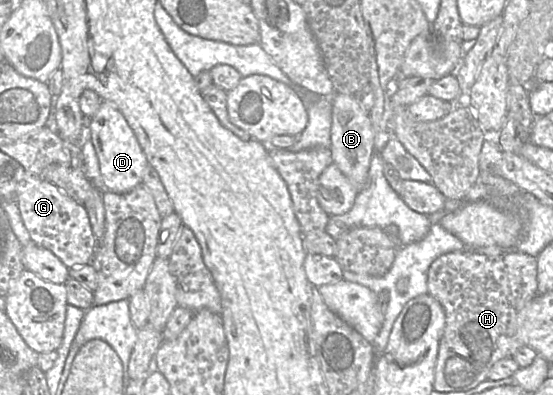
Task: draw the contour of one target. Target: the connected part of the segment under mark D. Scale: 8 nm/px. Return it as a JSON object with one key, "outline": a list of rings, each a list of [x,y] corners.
{"outline":[[[102,101],[97,112],[89,117],[89,120],[90,139],[99,161],[102,189],[121,194],[142,185],[143,172],[148,161],[121,111],[114,104]]]}

